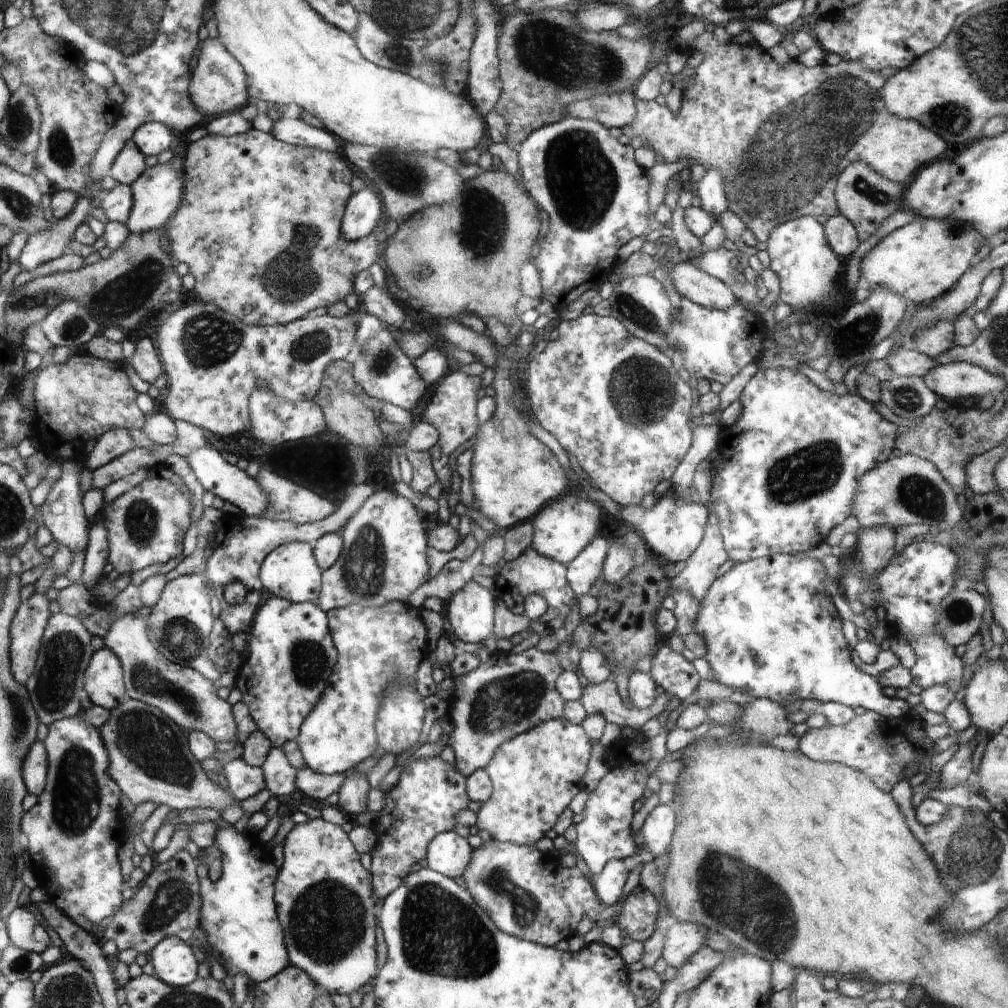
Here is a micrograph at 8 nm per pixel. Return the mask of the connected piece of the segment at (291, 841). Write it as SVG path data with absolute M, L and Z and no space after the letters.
M318 817L294 825L283 842L284 862L280 882L276 882L276 902L280 902L280 922L284 926L290 964L304 971L328 994L349 995L368 984L376 970L376 916L374 916L373 880L360 864L360 856L340 825Z

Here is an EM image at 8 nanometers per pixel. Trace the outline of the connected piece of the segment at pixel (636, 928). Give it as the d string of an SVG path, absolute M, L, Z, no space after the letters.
M640 884L625 899L613 923L624 929L632 941L644 942L654 932L659 908L659 899Z

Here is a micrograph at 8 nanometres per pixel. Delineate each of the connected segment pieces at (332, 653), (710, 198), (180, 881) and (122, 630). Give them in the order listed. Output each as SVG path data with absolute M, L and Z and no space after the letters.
M268 595L264 606L256 614L255 622L248 636L246 659L237 670L235 688L242 693L241 701L249 706L258 723L258 732L270 739L272 747L281 748L299 736L301 724L325 691L337 652L330 636L327 613L317 603L293 603L288 599Z
M715 168L705 170L706 173L698 182L698 196L701 200L701 207L716 218L729 210L727 196L724 192L723 174Z
M185 848L176 852L168 862L155 863L152 872L134 889L132 898L123 902L120 912L97 938L100 941L112 940L120 951L132 949L145 955L169 936L188 942L199 926L201 911L197 865L196 858Z
M130 613L123 614L114 619L104 638L106 648L113 651L122 663L123 678L131 698L158 707L168 718L189 732L204 732L215 742L234 742L243 746L237 722L232 718L233 706L216 696L216 688L211 679L197 670L180 668L178 664L168 662L160 652L156 652L146 636L144 621L142 617L134 618Z

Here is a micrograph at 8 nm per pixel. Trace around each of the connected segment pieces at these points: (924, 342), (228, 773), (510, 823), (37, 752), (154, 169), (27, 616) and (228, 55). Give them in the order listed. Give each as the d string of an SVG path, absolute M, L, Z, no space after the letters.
M940 321L925 329L916 339L916 351L935 359L954 345L954 321Z
M242 757L235 758L223 764L224 781L228 781L228 790L241 801L256 796L258 792L265 788L265 778L261 767L248 764Z
M564 716L539 725L526 733L519 734L511 741L503 742L491 762L484 768L491 777L494 793L488 802L482 804L477 814L476 826L478 835L484 843L513 842L520 845L535 845L544 842L556 826L560 826L560 818L572 810L572 802L588 790L588 770L592 770L592 750L596 750L596 742L589 737L582 725L571 723Z
M36 742L35 745L31 746L31 750L22 766L24 782L27 783L30 794L34 796L42 794L47 781L47 768L49 765L50 760L48 760L45 742Z
M158 163L149 167L148 171L144 171L140 178L130 186L133 192L133 205L129 219L125 222L129 234L141 235L164 226L170 214L174 214L180 204L180 192L182 192L180 184L174 170L168 164Z
M36 592L28 600L22 601L15 613L11 622L10 655L11 671L19 683L26 685L35 671L40 638L48 618L48 597Z
M208 37L203 42L196 62L197 66L192 75L190 101L205 121L224 113L238 112L248 104L248 100L251 100L246 70L219 38Z

